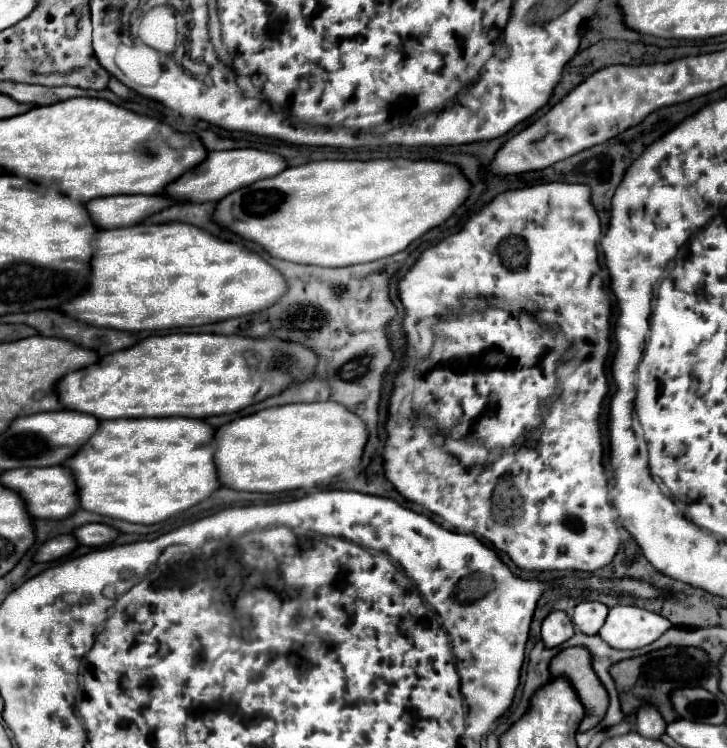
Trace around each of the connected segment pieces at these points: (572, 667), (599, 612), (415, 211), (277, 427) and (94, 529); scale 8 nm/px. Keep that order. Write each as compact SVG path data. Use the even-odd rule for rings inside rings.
M565 648L549 664L551 678L565 676L573 690L577 692L579 702L585 708L585 716L579 724L579 732L595 728L607 710L607 692L599 684L599 678L591 672L591 658L585 648Z
M581 602L575 606L575 612L571 616L573 624L579 628L579 632L593 636L599 632L607 618L607 606L601 602Z
M321 160L285 168L273 178L259 180L247 188L235 190L217 202L213 222L259 244L267 254L279 260L311 266L351 266L373 262L405 250L427 230L443 224L465 202L469 182L457 166L435 160Z
M337 402L285 404L237 418L215 430L215 466L223 488L243 492L309 490L355 468L367 442L365 424Z
M83 524L83 526L75 528L71 534L79 544L105 546L105 544L111 544L119 532L113 530L111 526L105 526L105 524Z

